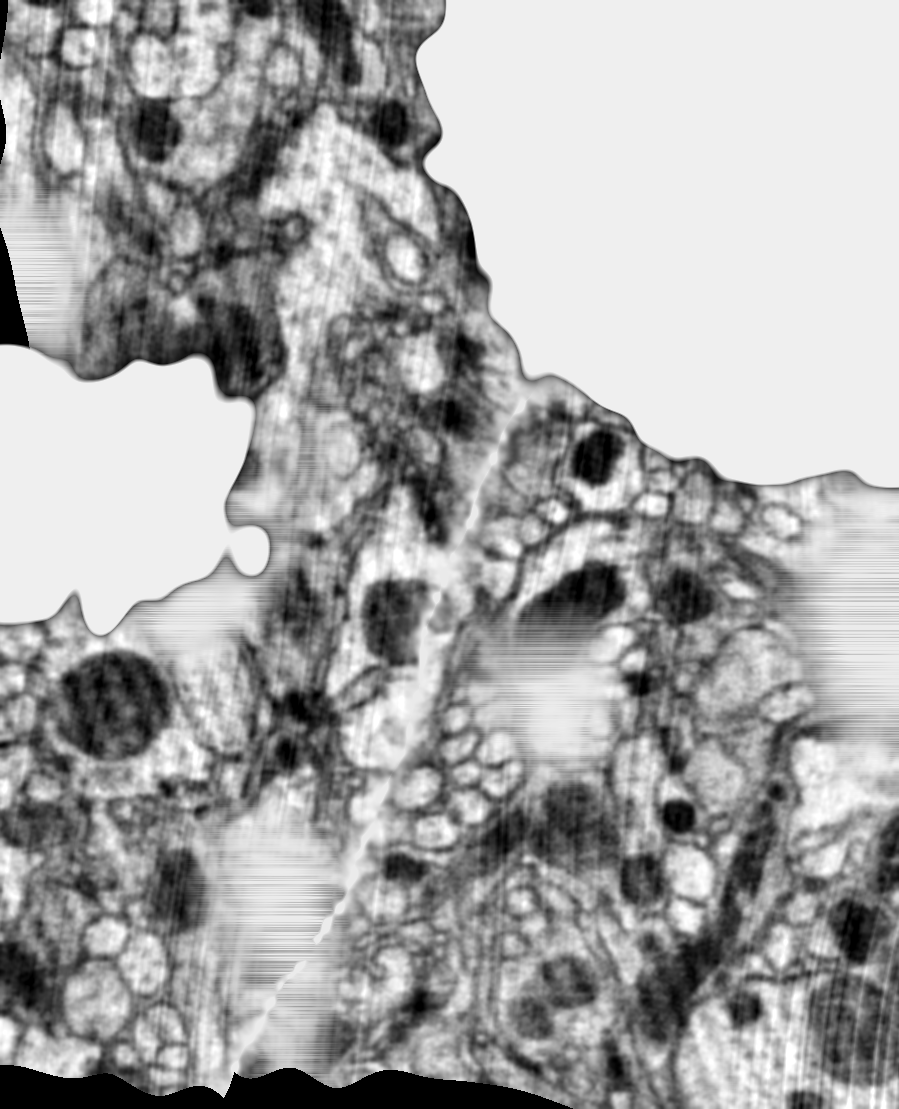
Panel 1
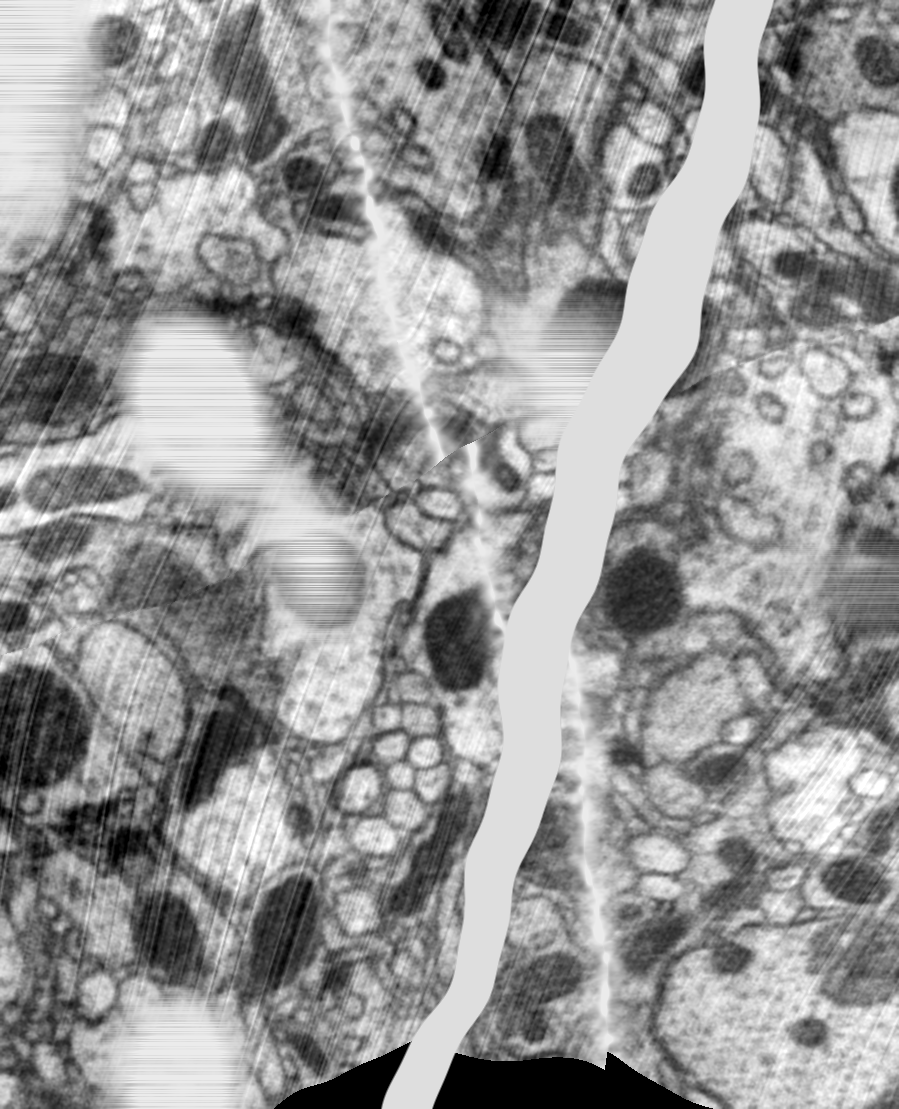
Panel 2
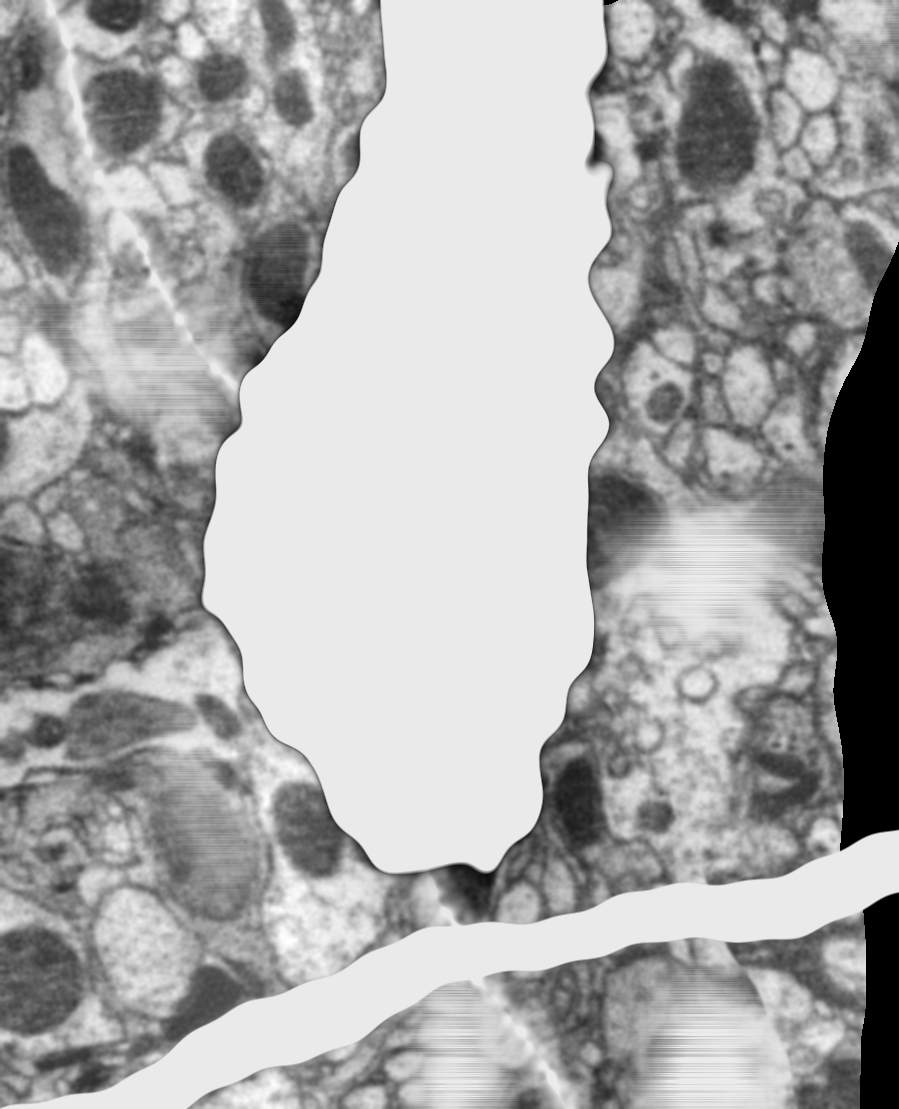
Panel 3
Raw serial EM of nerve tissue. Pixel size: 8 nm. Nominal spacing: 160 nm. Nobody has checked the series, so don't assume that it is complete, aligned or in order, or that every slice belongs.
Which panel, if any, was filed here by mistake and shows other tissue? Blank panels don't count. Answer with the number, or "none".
none

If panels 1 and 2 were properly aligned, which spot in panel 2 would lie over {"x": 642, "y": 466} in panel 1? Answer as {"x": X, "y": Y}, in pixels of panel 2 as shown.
{"x": 531, "y": 440}

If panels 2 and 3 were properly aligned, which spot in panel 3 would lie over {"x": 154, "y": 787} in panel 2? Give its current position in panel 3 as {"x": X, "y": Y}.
{"x": 142, "y": 1038}

